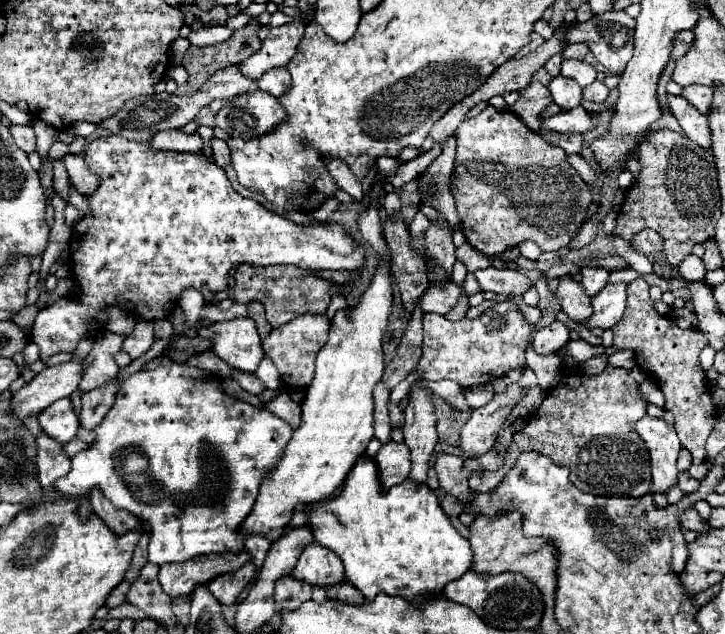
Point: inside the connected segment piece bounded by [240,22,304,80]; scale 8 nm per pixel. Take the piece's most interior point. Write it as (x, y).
(280, 46)

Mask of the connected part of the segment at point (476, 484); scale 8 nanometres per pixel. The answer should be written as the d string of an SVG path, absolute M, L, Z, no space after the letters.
M500 470L500 472L494 472L494 474L472 474L468 478L468 482L470 482L472 490L486 492L486 490L492 490L494 486L498 486L498 482L502 482L502 478L504 478L504 472Z

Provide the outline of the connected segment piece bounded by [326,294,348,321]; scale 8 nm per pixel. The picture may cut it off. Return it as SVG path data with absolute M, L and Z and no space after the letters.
M333 294L326 314L328 316L328 319L331 321L332 318L334 317L334 314L336 314L338 310L347 309L348 304L345 296L342 294Z

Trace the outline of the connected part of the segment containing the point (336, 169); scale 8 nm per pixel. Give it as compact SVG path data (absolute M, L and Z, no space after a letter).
M330 160L330 162L328 162L328 170L330 170L330 174L334 176L336 184L338 184L344 192L348 192L350 196L354 196L356 200L362 200L362 186L360 186L360 182L356 180L356 176L348 170L348 166L346 166L344 162Z

